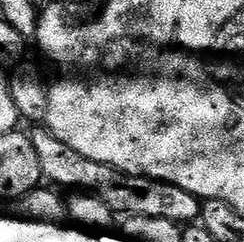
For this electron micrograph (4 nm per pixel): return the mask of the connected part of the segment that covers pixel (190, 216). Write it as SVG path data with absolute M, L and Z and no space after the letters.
M37 126L33 131L36 132L31 132L30 138L34 149L38 153L38 165L42 165L44 179L47 182L57 183L57 185L52 184L57 188L72 187L68 189L76 193L96 195L102 201L106 201L106 205L110 205L110 209L115 211L117 216L120 217L162 217L162 221L174 221L181 225L192 225L199 220L202 200L194 193L186 193L186 189L178 189L178 185L170 185L166 181L147 179L141 175L127 175L110 165L102 165L98 161L90 161L86 157L82 157L82 153L70 149L70 145L62 145L62 141L58 141L58 137L54 137L54 133L48 130L47 126Z

